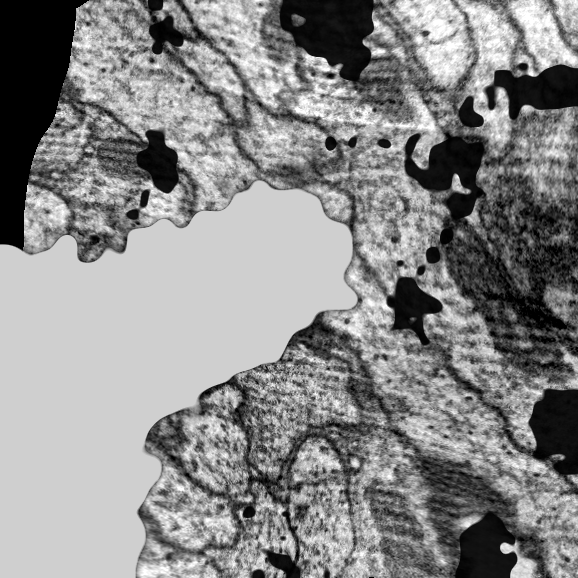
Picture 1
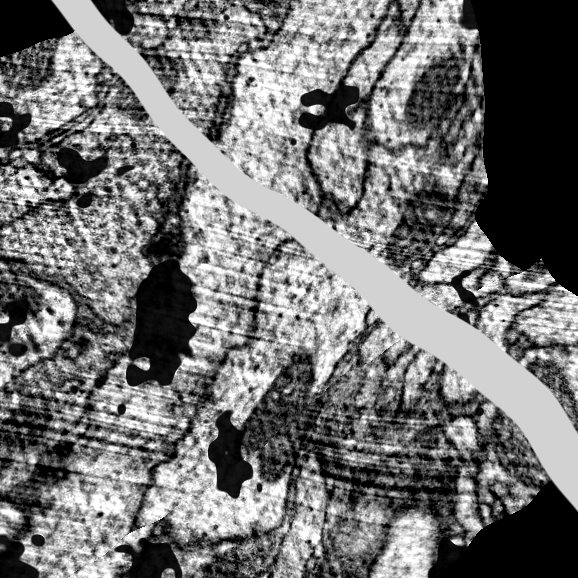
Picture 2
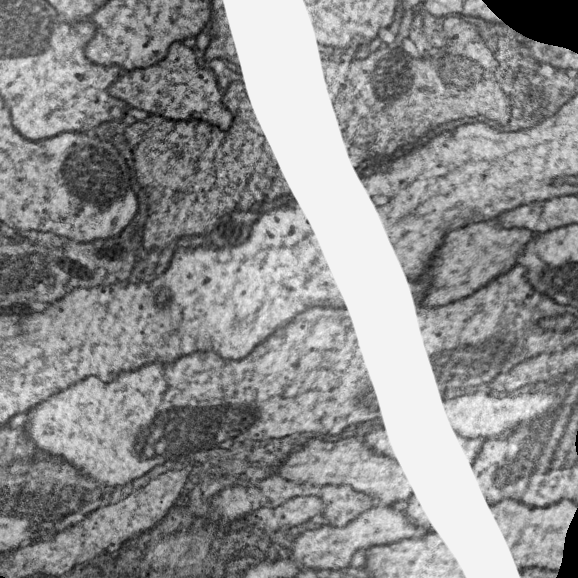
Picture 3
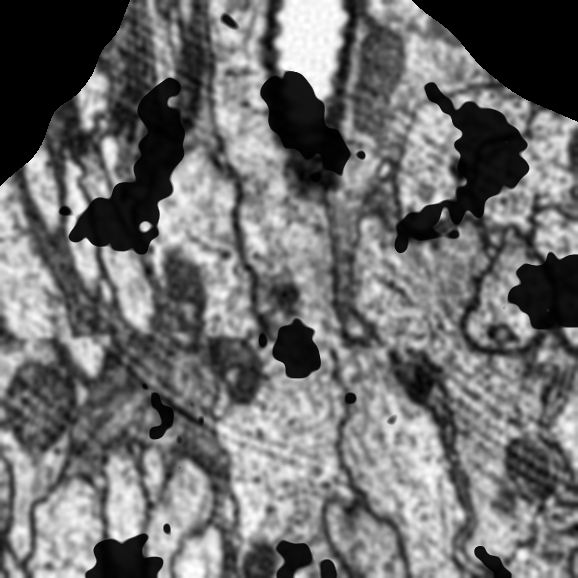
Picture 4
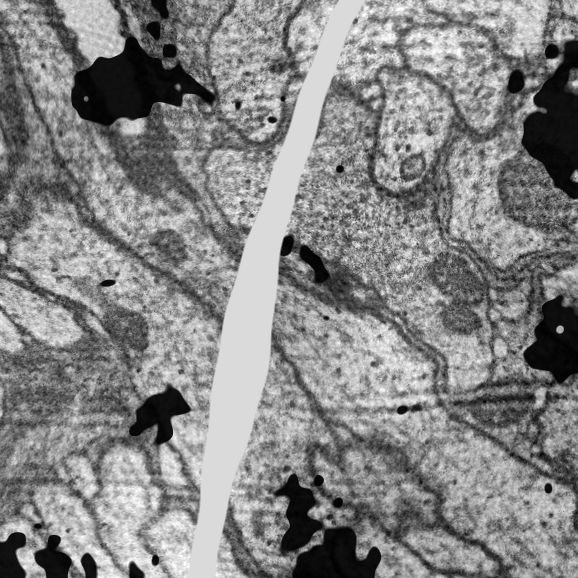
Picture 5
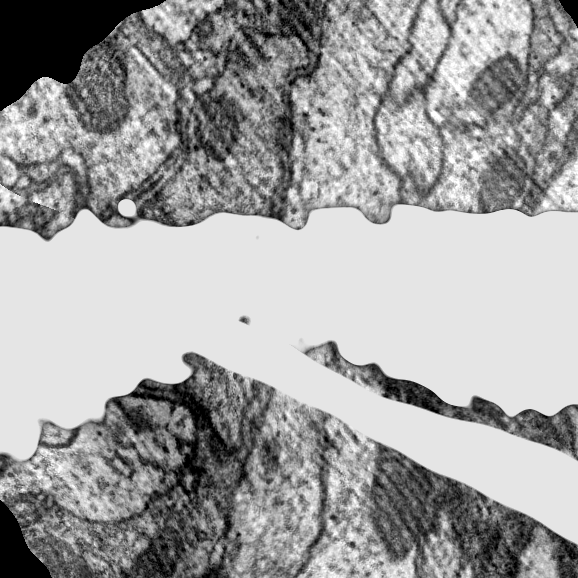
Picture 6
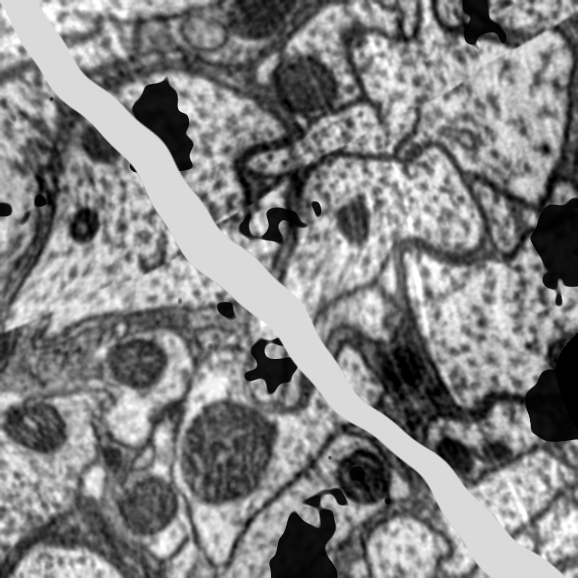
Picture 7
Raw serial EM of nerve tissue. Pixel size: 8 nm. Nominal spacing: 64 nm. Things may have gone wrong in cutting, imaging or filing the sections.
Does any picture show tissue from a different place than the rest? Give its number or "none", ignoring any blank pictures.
7

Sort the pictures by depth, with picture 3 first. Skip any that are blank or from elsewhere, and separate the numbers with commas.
3, 2, 6, 1, 4, 5

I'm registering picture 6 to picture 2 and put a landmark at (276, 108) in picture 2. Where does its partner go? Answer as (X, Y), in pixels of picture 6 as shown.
(335, 124)

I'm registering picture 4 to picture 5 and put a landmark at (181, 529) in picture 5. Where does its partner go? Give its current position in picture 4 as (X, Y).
(207, 565)

